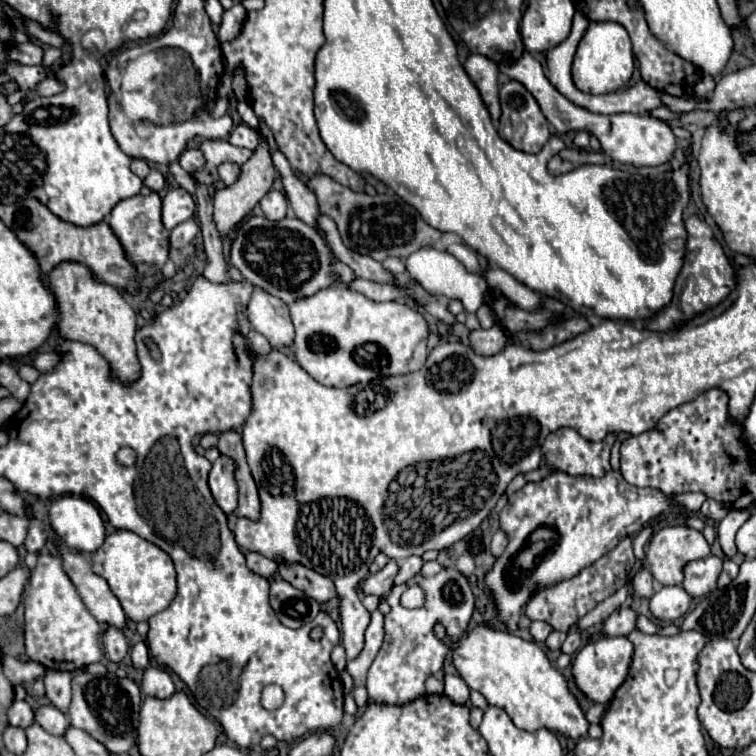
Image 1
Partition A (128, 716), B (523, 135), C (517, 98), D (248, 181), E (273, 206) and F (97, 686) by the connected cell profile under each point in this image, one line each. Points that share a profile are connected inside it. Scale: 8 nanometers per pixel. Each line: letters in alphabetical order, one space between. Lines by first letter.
A F
B C
D
E

